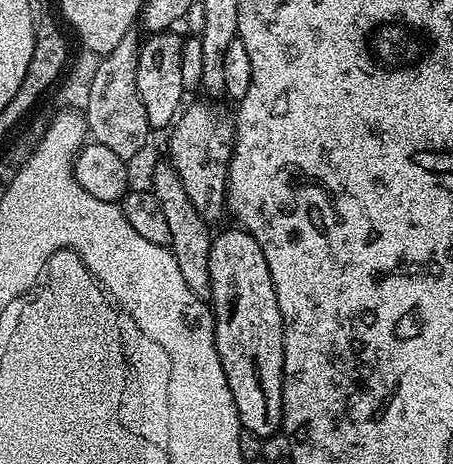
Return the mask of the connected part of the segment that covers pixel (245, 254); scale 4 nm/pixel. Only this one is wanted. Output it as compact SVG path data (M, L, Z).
M234 227L224 233L216 232L209 251L209 279L211 280L210 304L215 314L215 346L233 391L233 403L239 412L239 424L255 437L271 437L280 432L283 424L283 316L277 307L277 295L273 279L269 275L269 263L257 247L257 239L243 228Z

